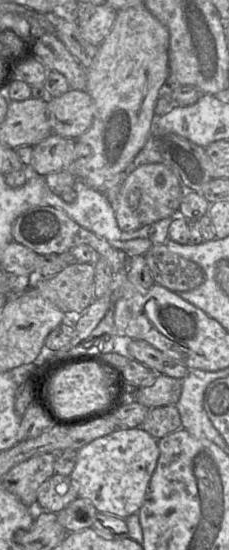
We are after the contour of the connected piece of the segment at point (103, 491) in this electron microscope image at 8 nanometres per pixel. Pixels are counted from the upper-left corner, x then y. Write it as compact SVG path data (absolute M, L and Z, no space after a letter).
M141 427L117 428L77 451L70 477L77 485L78 497L90 500L97 511L127 518L140 510L159 454L158 439Z

